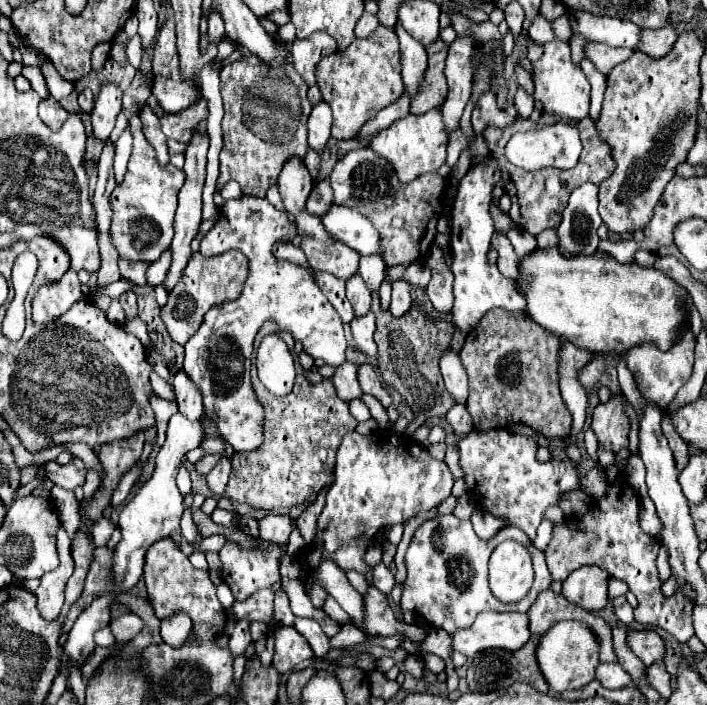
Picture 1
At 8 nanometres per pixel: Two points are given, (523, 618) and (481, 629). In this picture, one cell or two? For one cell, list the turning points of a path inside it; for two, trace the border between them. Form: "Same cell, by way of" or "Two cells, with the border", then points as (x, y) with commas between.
Same cell, by way of (506, 625)

